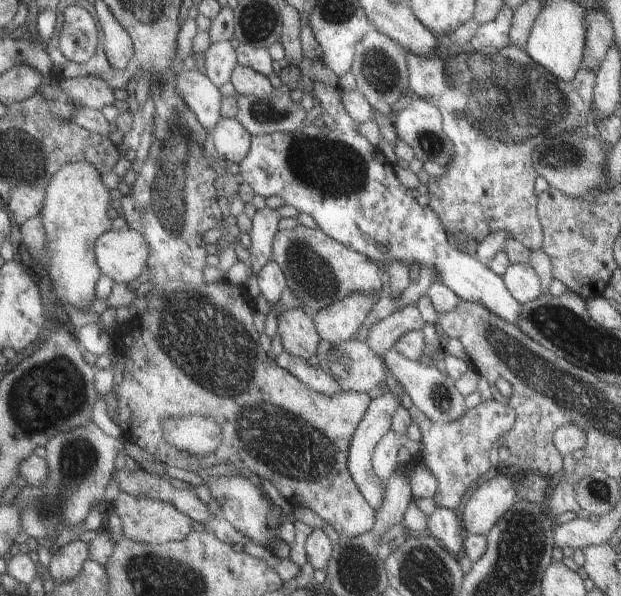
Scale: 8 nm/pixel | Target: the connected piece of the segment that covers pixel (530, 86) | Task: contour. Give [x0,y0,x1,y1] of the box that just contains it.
[404,44,594,256]

